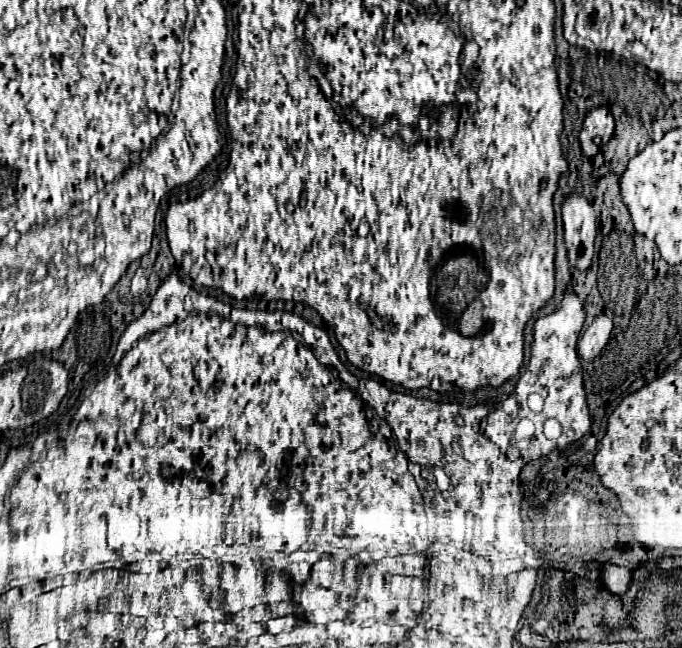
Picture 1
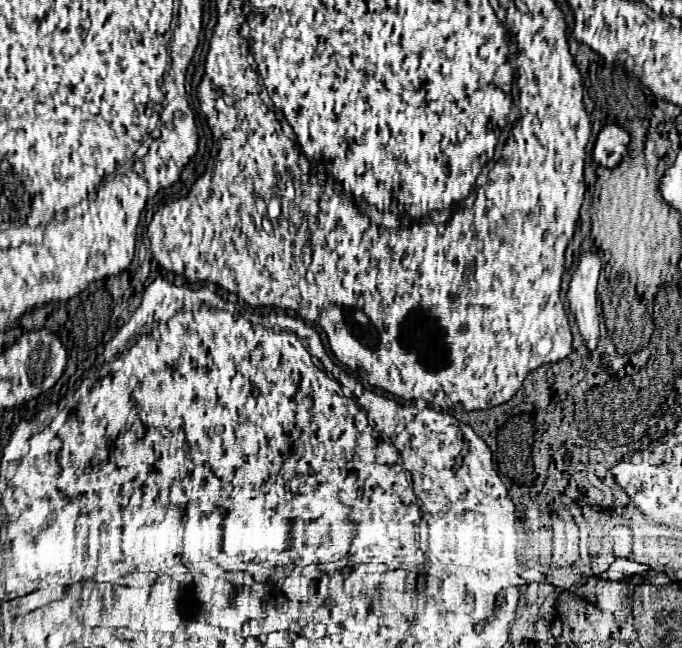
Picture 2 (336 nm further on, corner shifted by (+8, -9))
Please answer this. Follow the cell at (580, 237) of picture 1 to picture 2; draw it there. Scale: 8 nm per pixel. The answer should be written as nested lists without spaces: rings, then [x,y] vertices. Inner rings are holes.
[[[582,252],[578,266],[572,274],[568,288],[570,310],[576,316],[584,344],[594,350],[598,344],[598,310],[596,310],[596,284],[600,274],[600,258],[596,252]]]

